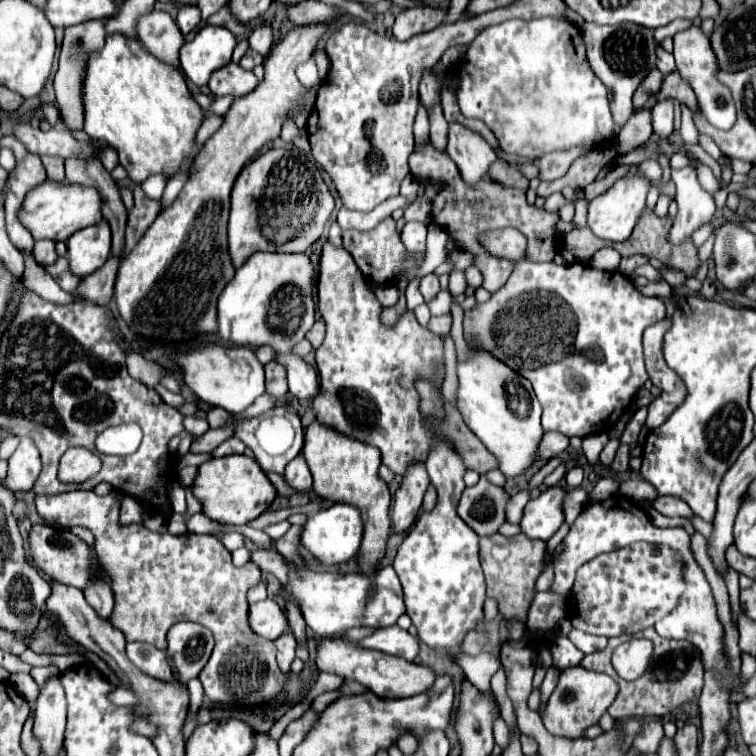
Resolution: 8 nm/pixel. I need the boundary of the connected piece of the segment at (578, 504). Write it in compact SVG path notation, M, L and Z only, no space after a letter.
M574 488L574 490L568 490L566 496L564 496L564 520L566 524L572 524L576 520L576 516L582 512L582 506L588 502L588 494L586 490L582 488Z

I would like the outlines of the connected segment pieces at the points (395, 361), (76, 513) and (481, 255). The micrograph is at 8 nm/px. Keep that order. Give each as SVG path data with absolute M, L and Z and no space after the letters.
M328 238L320 252L320 278L316 290L318 290L318 310L326 324L326 338L322 346L316 350L316 364L322 374L322 392L320 396L314 398L314 410L320 422L326 422L326 426L334 426L342 434L348 434L356 440L376 446L382 454L382 462L394 474L400 476L406 476L410 464L424 462L436 442L450 444L456 450L456 454L460 454L468 470L476 470L478 474L484 474L488 470L498 468L496 456L492 456L492 452L484 448L484 444L476 438L476 434L472 434L472 430L466 428L460 412L448 400L442 400L444 418L430 418L430 420L422 418L420 394L414 384L418 378L426 378L432 384L436 384L438 392L442 390L446 370L444 370L444 340L440 336L422 328L416 322L414 314L408 310L396 326L386 330L380 324L382 304L378 302L376 294L366 286L366 280L362 278L362 272L354 264L352 256L344 248L332 246Z
M70 490L60 492L56 496L36 496L38 514L50 522L60 526L86 526L94 534L96 554L106 574L112 580L114 592L114 612L112 626L122 630L128 642L140 640L154 644L156 648L166 648L166 634L172 624L192 620L194 624L204 624L214 634L216 646L204 670L200 672L200 682L204 686L206 696L212 702L222 704L240 704L240 706L256 706L268 702L284 684L284 674L276 664L276 646L268 640L262 640L248 628L248 602L246 592L260 582L260 568L256 564L246 562L244 566L234 566L230 552L218 542L216 536L210 534L156 534L150 532L144 524L120 524L118 520L118 492L110 492L108 496L96 496L92 490Z
M426 144L422 148L414 148L414 152L410 156L410 172L414 176L428 176L428 178L434 178L434 180L444 180L444 186L436 194L436 200L434 200L434 206L432 206L432 218L442 228L446 228L462 244L464 250L468 250L476 256L474 266L482 272L482 276L484 276L482 286L488 292L496 292L508 280L508 276L512 274L514 264L510 260L504 260L504 258L494 258L480 244L478 238L482 234L486 234L490 230L498 230L498 228L516 228L528 238L528 248L526 248L526 258L528 260L550 262L552 256L556 254L558 238L556 238L554 226L558 222L558 212L550 214L550 212L544 212L542 208L528 206L524 192L520 192L516 188L502 188L492 180L484 180L476 188L466 186L460 178L460 172L458 172L456 164L448 158L448 154L436 152L430 144Z

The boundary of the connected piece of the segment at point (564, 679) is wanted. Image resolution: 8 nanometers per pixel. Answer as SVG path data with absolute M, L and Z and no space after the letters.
M580 666L566 668L560 674L560 682L554 690L554 694L548 700L546 710L542 712L542 724L546 730L554 736L562 738L582 738L586 728L596 724L607 709L610 707L614 698L618 694L618 684L600 672L584 670Z

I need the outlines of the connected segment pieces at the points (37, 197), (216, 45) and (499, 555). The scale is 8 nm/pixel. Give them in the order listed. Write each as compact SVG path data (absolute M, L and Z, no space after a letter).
M44 180L32 192L28 192L20 210L22 224L32 232L34 240L68 240L76 230L98 224L102 220L102 196L96 188L80 184L60 184L56 180Z
M206 26L206 28L202 28L202 30L194 36L192 42L188 42L188 44L184 44L184 46L180 48L180 66L182 66L184 74L188 76L188 80L190 80L192 84L196 84L196 86L206 86L208 80L210 80L210 76L212 76L216 70L224 68L224 66L230 62L236 44L238 44L238 40L236 40L236 36L234 36L230 30L226 30L226 28L222 28L222 26Z
M494 534L490 538L480 540L480 562L486 578L486 594L490 598L496 598L500 612L506 614L506 618L522 618L526 620L526 612L530 608L530 602L534 598L534 582L542 572L542 560L546 552L546 542L542 540L530 540L522 534L516 538L506 538L502 534Z

